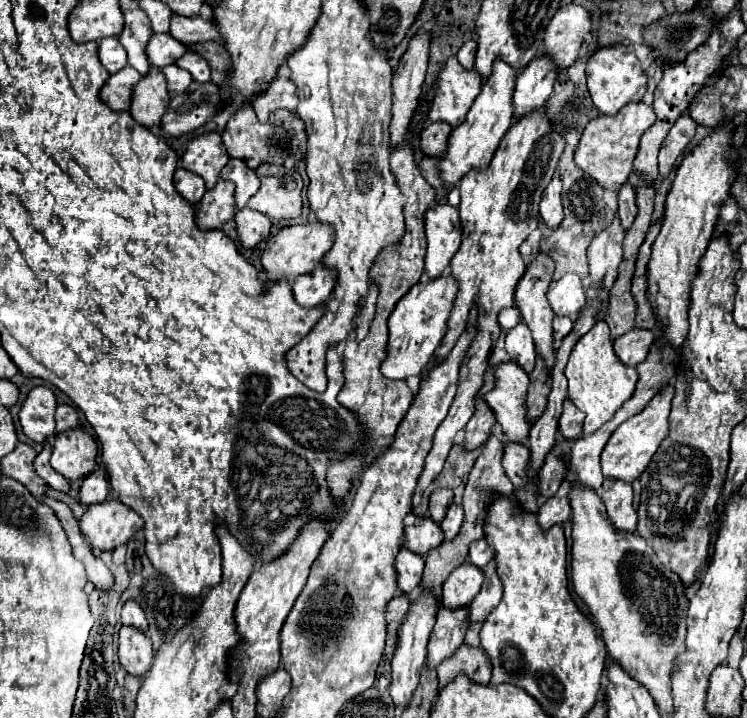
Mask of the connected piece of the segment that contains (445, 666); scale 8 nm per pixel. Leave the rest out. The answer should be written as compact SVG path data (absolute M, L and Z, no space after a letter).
M462 644L448 660L444 660L438 668L438 680L440 688L444 688L450 678L456 674L470 674L470 678L478 684L488 684L490 682L490 662L488 656L484 656L482 648L472 648L468 644Z

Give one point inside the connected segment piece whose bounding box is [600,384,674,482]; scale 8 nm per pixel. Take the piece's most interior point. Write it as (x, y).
(628, 452)

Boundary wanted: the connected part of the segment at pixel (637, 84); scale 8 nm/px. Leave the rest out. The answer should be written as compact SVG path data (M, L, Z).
M622 44L596 50L588 60L586 78L590 98L594 106L600 110L600 114L616 114L622 106L630 102L642 102L648 84L648 76L634 54L634 46L622 46Z

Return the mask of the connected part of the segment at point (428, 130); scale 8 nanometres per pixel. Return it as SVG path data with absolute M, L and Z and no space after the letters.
M446 122L426 124L420 132L420 150L432 158L442 156L442 150L446 150L450 132L452 132L452 128Z

